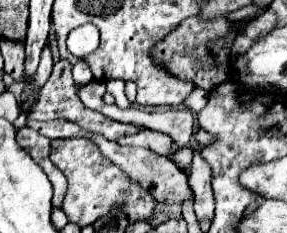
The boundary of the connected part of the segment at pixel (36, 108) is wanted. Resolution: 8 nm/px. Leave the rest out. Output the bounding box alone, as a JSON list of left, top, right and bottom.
[28,60,140,140]

